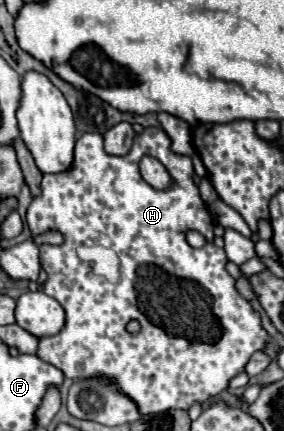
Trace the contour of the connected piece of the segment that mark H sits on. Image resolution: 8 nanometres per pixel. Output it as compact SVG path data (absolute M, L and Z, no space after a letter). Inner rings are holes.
M148 127L146 131L142 131L140 135L134 137L134 145L130 149L128 155L122 155L122 157L116 157L116 155L108 155L104 151L104 137L102 135L96 135L96 133L88 133L88 135L82 135L78 141L76 141L76 147L74 147L74 161L72 161L72 167L68 171L62 171L60 175L52 175L52 173L46 173L42 177L42 195L32 199L28 211L26 211L26 223L32 223L32 235L40 235L46 233L46 231L60 231L64 241L62 245L40 245L40 263L42 267L46 269L48 273L48 281L44 283L44 293L54 297L66 311L66 323L62 327L60 333L56 335L50 335L50 337L42 337L40 339L40 345L38 345L38 357L44 359L46 363L58 367L66 377L70 379L86 379L86 377L106 377L106 379L112 379L122 393L126 393L130 399L136 401L138 409L142 415L152 415L152 413L162 413L162 411L168 411L168 409L190 409L190 405L194 401L208 401L210 397L216 397L220 391L224 391L230 383L230 379L238 373L244 371L244 365L248 363L250 355L254 351L260 351L266 343L266 331L262 329L260 325L260 315L250 307L250 303L246 299L242 299L234 287L234 279L228 275L226 271L226 253L216 247L212 243L212 229L214 229L214 219L212 219L212 213L210 209L206 207L206 203L202 201L200 193L198 193L198 187L194 185L192 181L192 159L188 155L178 155L170 149L172 141L170 137L166 135L166 131L162 127ZM144 155L152 155L156 159L160 159L160 163L170 171L172 175L172 187L170 189L164 189L164 191L156 191L154 187L150 187L142 175L140 175L140 169L138 169L138 163ZM188 231L198 231L206 237L206 245L202 249L196 249L196 247L190 247L188 241L186 241L186 233ZM78 245L102 245L102 247L110 247L118 253L120 261L122 261L122 281L118 285L110 283L108 279L104 277L98 277L98 275L92 275L90 273L90 267L88 263L84 263L82 259L78 259L76 255L76 247ZM132 319L138 319L140 325L142 325L142 331L138 335L130 335L126 331L126 325L128 321Z

